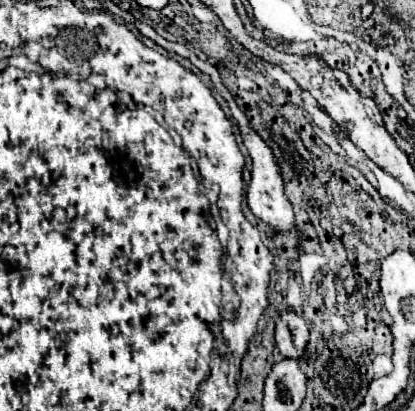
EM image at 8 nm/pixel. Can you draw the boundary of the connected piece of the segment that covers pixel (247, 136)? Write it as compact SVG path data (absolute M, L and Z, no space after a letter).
M128 16L128 22L132 22L132 24L136 26L136 30L138 30L142 36L150 38L152 42L156 42L158 46L162 46L162 48L166 48L166 50L170 50L170 52L176 52L176 54L180 54L180 56L186 56L186 58L188 58L196 68L200 68L204 74L208 74L208 76L212 78L212 84L216 86L218 94L220 94L222 98L226 98L226 102L228 102L228 106L230 106L230 112L232 112L234 120L238 122L238 128L240 128L242 138L244 138L244 144L246 144L246 148L248 148L248 152L250 152L250 158L252 158L252 182L250 182L248 192L246 192L248 208L252 210L252 214L254 214L256 218L260 218L262 222L266 222L268 226L272 226L276 232L288 232L288 230L294 226L294 208L292 208L292 204L288 202L288 198L286 198L286 194L284 194L284 180L282 180L280 166L276 164L274 154L272 154L272 150L266 146L266 142L264 142L264 140L262 140L262 138L252 130L250 120L246 118L246 114L236 106L234 96L230 94L230 90L220 82L220 74L218 74L216 66L212 66L212 64L208 64L208 62L200 60L200 58L198 58L194 52L190 52L186 46L176 44L176 42L168 42L168 40L166 40L166 38L162 38L162 36L160 36L152 26L148 26L148 24L144 24L144 22L138 22L138 20L134 20L132 16Z

